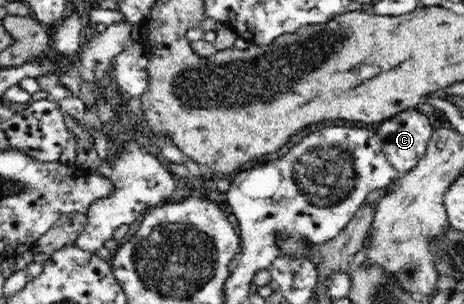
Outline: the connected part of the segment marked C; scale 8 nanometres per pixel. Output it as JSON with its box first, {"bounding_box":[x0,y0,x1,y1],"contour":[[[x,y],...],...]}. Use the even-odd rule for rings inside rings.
{"bounding_box":[376,109,435,174],"contour":[[[409,109],[378,123],[376,132],[381,136],[387,161],[405,174],[424,156],[435,128],[434,119]]]}

